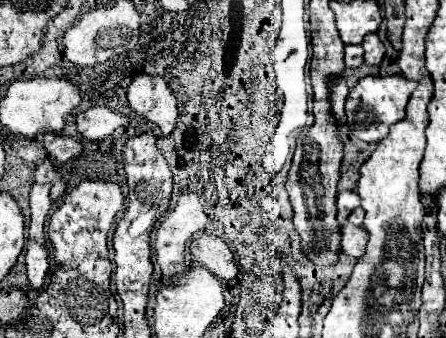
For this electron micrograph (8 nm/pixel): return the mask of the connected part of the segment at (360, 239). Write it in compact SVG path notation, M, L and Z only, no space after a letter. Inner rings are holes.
M350 222L342 226L342 252L346 252L348 256L360 258L366 248L366 240L368 240L368 234L364 228L354 226Z

